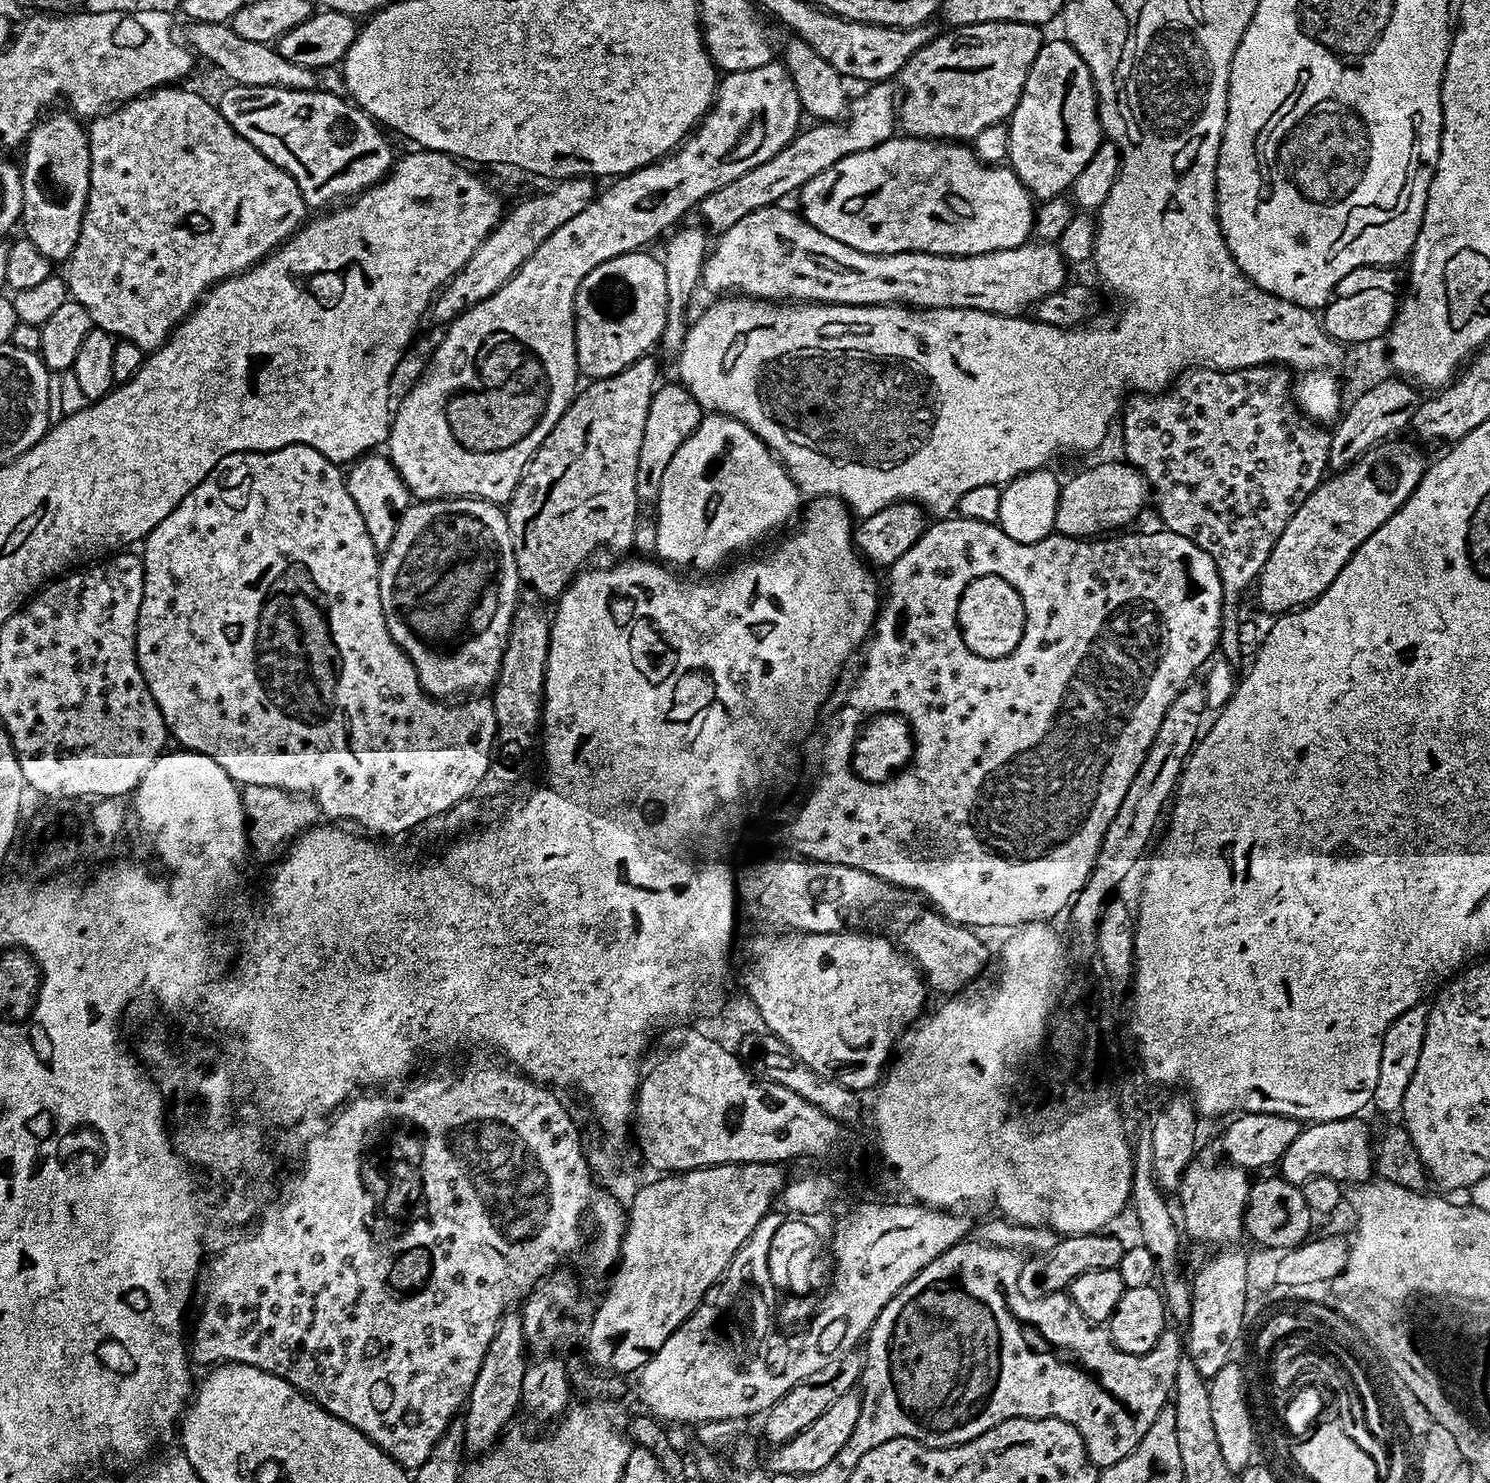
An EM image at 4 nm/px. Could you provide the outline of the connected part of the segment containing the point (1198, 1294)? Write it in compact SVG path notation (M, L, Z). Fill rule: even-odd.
M1220 1252L1208 1260L1190 1280L1192 1313L1186 1325L1186 1356L1198 1366L1198 1374L1211 1378L1230 1363L1228 1356L1240 1340L1240 1331L1246 1325L1246 1266L1249 1257L1240 1252Z

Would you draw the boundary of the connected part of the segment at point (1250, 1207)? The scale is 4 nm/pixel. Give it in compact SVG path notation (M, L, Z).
M1279 1174L1255 1181L1248 1195L1244 1211L1244 1232L1252 1240L1257 1240L1264 1248L1287 1250L1296 1248L1309 1239L1314 1214L1306 1206L1303 1187L1286 1182Z

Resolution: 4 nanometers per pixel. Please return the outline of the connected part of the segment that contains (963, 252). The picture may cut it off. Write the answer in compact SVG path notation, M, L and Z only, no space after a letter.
M893 135L891 140L882 142L870 150L862 150L858 154L850 154L842 158L842 162L834 162L830 170L810 178L798 193L800 205L799 211L805 220L810 222L822 234L830 238L838 238L846 246L850 246L859 252L874 254L875 256L889 256L899 252L925 252L935 256L977 256L978 254L990 254L994 250L1010 250L1029 243L1033 235L1032 221L1034 219L1034 197L1016 173L1008 166L993 166L985 164L976 157L971 147L960 142L937 142L934 140L920 140L916 136Z

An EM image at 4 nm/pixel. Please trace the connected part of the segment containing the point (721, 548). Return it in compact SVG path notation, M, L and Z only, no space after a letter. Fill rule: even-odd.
M704 414L700 420L700 425L674 453L666 472L662 477L661 492L658 501L660 508L660 518L656 524L656 548L660 551L659 559L669 565L693 564L696 568L716 568L719 569L728 552L736 552L739 548L748 548L755 540L760 540L771 528L776 528L779 524L788 524L797 519L802 508L802 493L800 487L790 478L790 474L785 470L783 464L776 459L775 452L769 450L764 443L742 422L738 422L732 416L723 414Z

